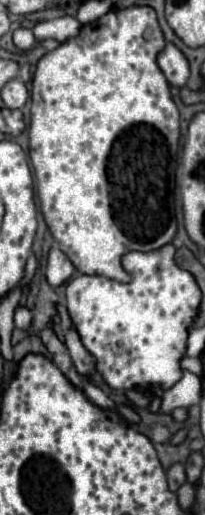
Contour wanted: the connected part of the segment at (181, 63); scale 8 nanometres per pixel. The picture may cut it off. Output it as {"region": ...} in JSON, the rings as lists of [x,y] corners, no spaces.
{"region":[[[167,44],[165,50],[157,56],[159,68],[163,70],[167,82],[175,88],[183,88],[189,78],[189,62],[187,58],[177,50],[177,46]]]}

